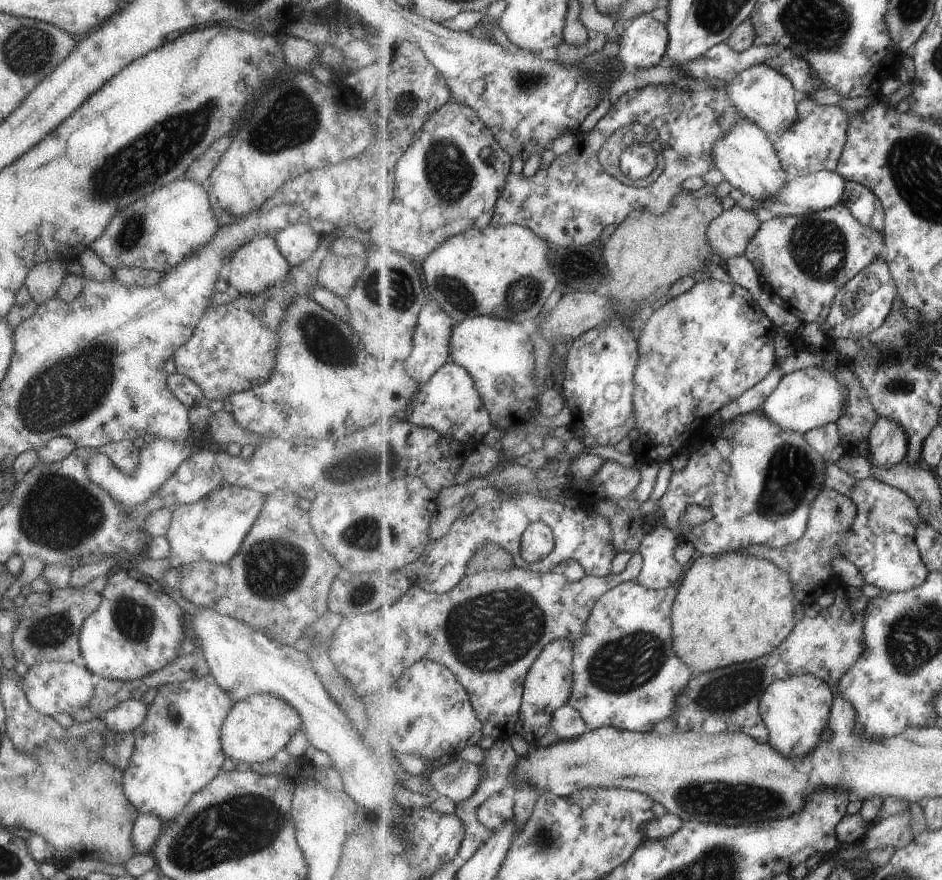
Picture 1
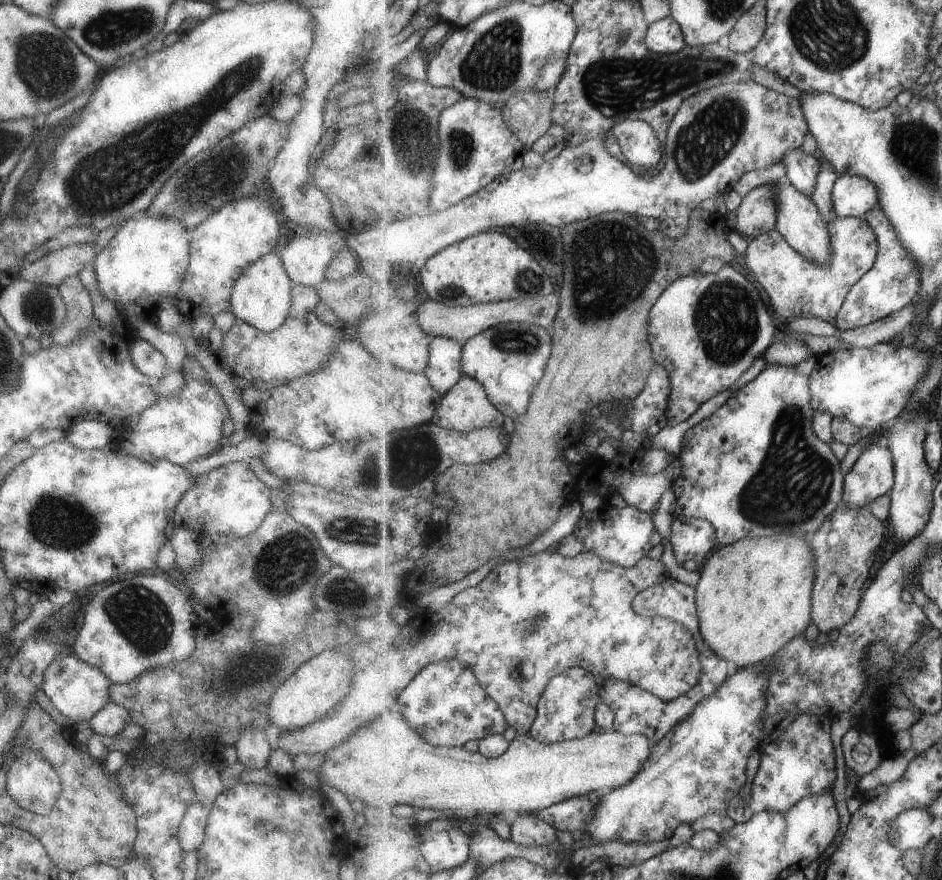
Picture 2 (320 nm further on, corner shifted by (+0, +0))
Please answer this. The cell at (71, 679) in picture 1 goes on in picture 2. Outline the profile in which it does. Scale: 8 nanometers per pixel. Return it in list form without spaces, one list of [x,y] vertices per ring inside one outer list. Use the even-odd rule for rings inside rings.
[[[61,651],[56,660],[49,662],[47,668],[43,670],[40,690],[45,693],[59,714],[77,723],[78,721],[89,721],[95,712],[108,703],[107,692],[110,685],[111,682],[97,668],[78,660],[69,651]]]

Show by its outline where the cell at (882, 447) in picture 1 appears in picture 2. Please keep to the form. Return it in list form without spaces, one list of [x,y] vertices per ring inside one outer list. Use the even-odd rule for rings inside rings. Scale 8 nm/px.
[[[882,441],[867,446],[844,476],[845,504],[864,508],[888,495],[896,483],[893,452]]]

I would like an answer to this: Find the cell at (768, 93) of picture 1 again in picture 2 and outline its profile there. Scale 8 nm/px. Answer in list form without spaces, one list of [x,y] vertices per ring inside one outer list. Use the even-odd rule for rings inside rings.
[[[799,146],[785,156],[783,164],[785,164],[786,179],[795,184],[801,192],[812,197],[817,185],[817,178],[821,173],[821,162]]]

